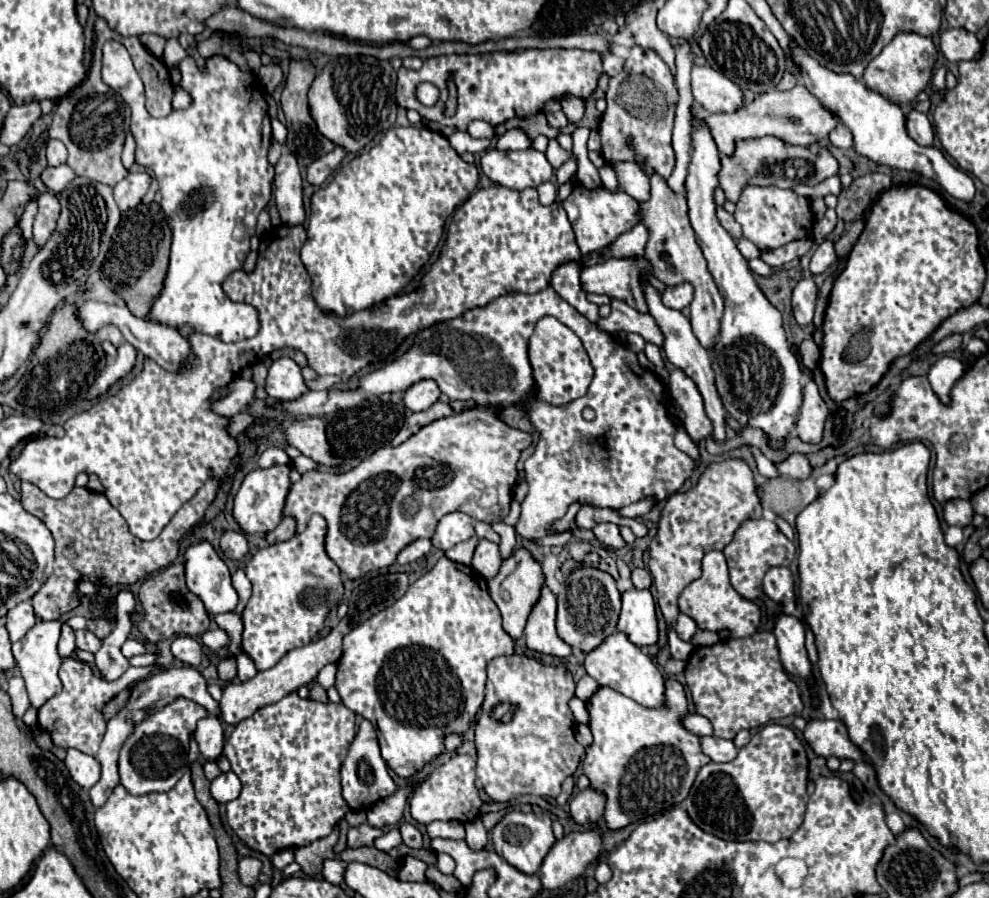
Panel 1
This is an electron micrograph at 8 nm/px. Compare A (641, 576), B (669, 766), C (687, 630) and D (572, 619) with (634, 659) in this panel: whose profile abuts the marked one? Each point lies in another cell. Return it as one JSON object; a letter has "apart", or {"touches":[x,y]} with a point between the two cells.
{"A":"apart","B":{"touches":[638,702]},"C":"apart","D":{"touches":[601,643]}}

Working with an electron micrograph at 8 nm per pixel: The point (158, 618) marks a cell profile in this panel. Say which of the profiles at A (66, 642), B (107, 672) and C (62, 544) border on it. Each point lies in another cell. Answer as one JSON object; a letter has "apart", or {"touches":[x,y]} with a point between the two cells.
{"A":"apart","B":{"touches":[130,618]},"C":{"touches":[157,570]}}

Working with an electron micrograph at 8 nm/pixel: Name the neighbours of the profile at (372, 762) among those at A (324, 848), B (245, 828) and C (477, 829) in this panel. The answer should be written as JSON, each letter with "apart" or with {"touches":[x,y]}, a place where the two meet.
{"A":"apart","B":{"touches":[340,771]},"C":"apart"}

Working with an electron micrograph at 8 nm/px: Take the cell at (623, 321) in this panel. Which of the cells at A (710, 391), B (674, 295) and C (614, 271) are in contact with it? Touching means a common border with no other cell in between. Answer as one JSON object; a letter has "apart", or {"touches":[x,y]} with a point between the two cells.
{"A":{"touches":[658,327]},"B":"apart","C":{"touches":[629,305]}}

